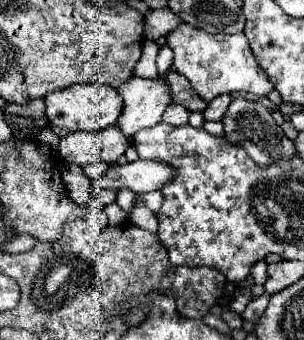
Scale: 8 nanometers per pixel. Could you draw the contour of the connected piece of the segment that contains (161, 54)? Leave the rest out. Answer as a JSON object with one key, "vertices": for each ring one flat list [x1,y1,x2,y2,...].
{"vertices":[[162,46,162,48,158,50,156,66,158,66,158,74,160,74,160,76,164,76,164,74,170,70,170,66,172,66,172,52,170,52,168,46]]}

